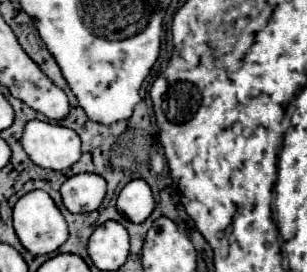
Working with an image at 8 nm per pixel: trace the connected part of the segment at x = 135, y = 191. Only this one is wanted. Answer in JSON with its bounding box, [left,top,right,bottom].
[117,179,155,223]

